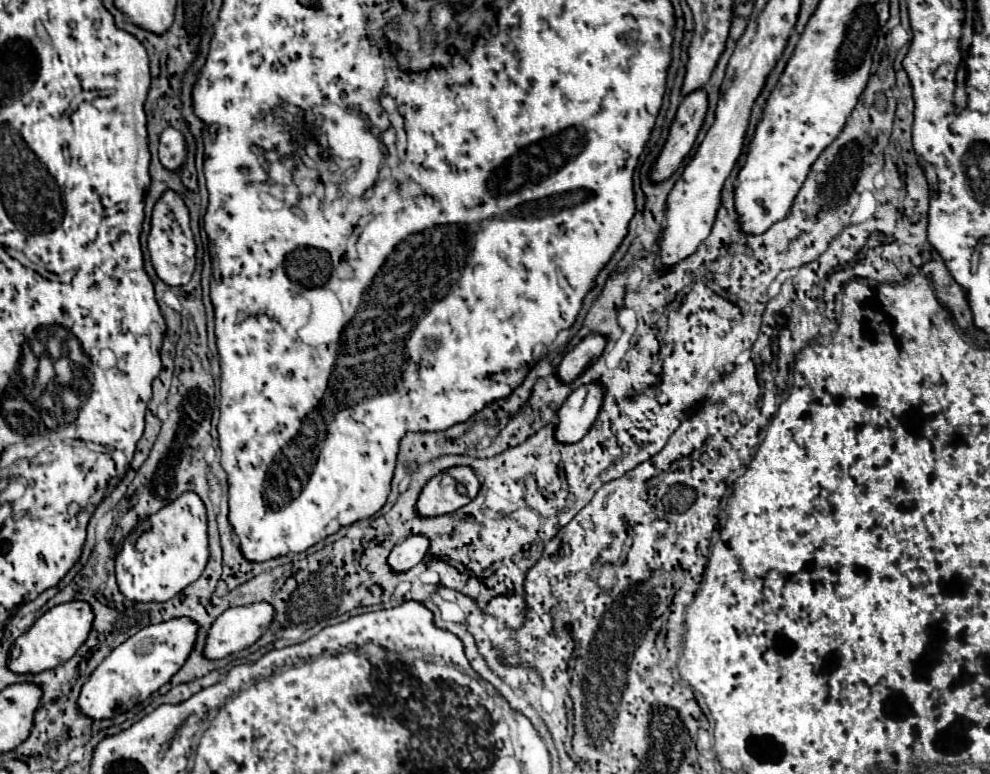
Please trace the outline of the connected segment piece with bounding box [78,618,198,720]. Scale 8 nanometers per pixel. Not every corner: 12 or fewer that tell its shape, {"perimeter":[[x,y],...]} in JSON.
{"perimeter":[[152,624],[90,674],[90,720],[144,702],[186,662],[198,626]]}

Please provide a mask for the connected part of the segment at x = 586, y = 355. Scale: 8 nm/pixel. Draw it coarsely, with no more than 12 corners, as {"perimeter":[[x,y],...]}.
{"perimeter":[[602,336],[584,338],[570,350],[556,378],[572,382],[604,350]]}

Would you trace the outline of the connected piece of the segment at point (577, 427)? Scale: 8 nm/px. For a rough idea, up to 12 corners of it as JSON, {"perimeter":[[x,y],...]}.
{"perimeter":[[602,386],[576,388],[556,412],[554,438],[580,442],[602,406]]}

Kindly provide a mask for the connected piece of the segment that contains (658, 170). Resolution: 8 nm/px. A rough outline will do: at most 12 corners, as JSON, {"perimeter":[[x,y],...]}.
{"perimeter":[[702,90],[684,96],[668,140],[648,172],[668,180],[692,150],[708,100]]}

